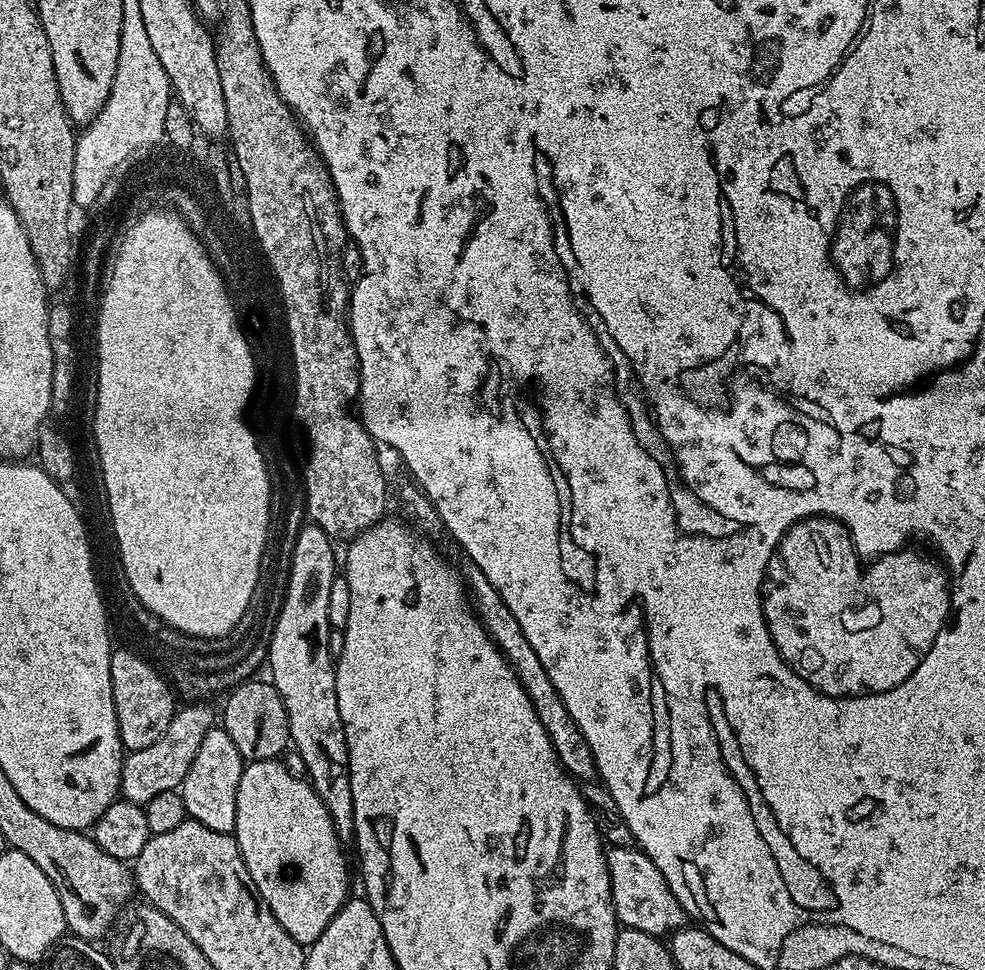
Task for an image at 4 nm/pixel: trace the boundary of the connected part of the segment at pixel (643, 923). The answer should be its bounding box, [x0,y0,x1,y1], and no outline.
[606,846,685,938]

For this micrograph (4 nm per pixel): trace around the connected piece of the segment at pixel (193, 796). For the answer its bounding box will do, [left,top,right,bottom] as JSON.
[178,726,245,833]

